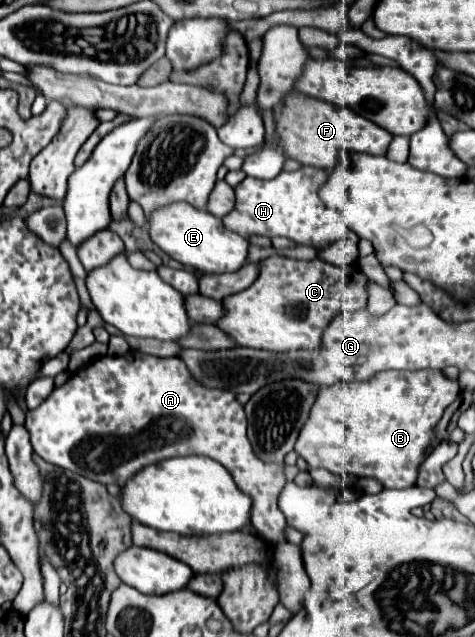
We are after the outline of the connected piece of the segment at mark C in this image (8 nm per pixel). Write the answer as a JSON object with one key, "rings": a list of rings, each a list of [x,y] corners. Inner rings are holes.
{"rings":[[[272,255],[260,261],[258,277],[256,281],[234,295],[224,297],[224,307],[228,313],[224,313],[224,321],[220,321],[220,329],[236,341],[240,347],[252,347],[252,349],[268,349],[268,351],[290,351],[290,349],[314,349],[320,345],[320,337],[324,327],[340,313],[340,311],[356,311],[366,307],[366,275],[358,271],[356,267],[342,269],[336,265],[330,265],[320,259],[312,261],[298,261],[288,259],[280,255]]]}

